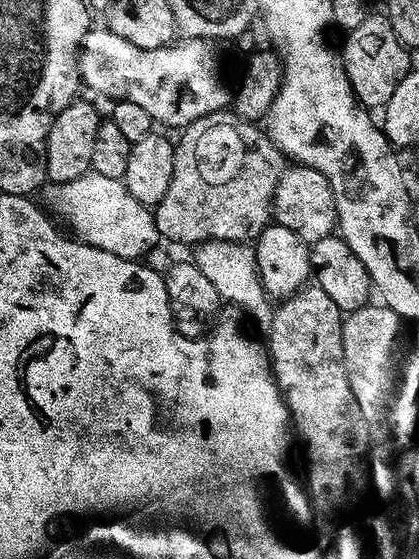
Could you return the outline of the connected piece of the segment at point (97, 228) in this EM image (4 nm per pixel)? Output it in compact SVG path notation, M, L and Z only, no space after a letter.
M89 171L70 183L49 184L45 191L49 205L68 220L73 236L87 245L128 260L145 258L149 250L159 246L161 235L153 210L134 199L123 181Z

